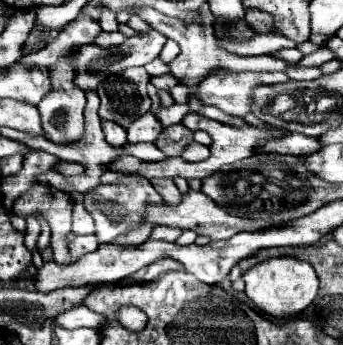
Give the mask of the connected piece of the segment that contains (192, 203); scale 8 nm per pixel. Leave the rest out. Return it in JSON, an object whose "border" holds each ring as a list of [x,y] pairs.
{"border":[[[188,191],[182,193],[182,201],[178,207],[170,207],[170,205],[150,205],[150,209],[146,209],[146,217],[144,217],[144,227],[140,227],[138,231],[130,231],[122,237],[116,237],[112,243],[114,245],[142,245],[142,241],[146,241],[150,237],[152,227],[156,225],[168,225],[168,227],[180,227],[180,229],[190,229],[198,235],[208,235],[212,239],[230,239],[232,235],[240,233],[240,231],[256,231],[256,229],[264,229],[264,227],[272,227],[272,223],[268,221],[260,221],[260,219],[242,219],[242,217],[234,217],[230,213],[226,213],[220,205],[216,205],[210,197],[206,197],[200,191]]]}

